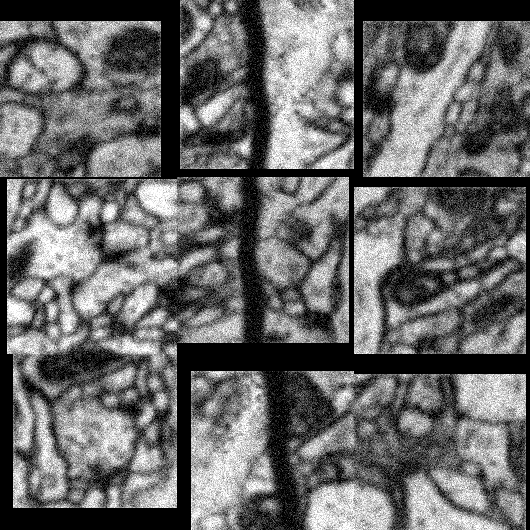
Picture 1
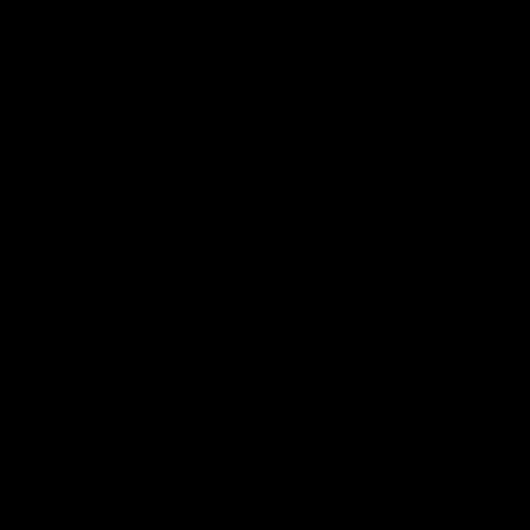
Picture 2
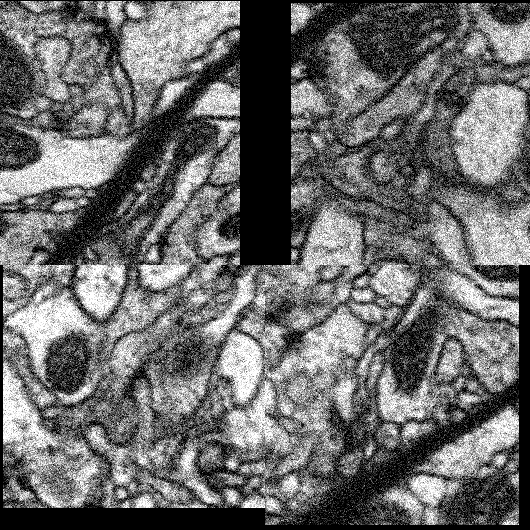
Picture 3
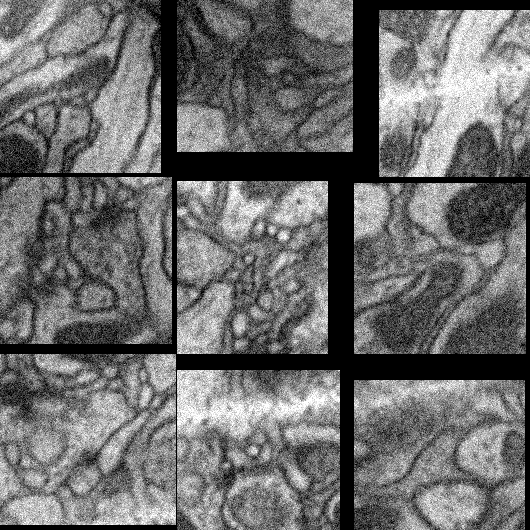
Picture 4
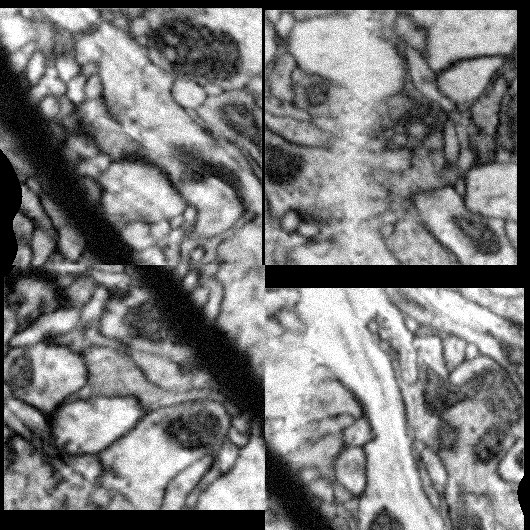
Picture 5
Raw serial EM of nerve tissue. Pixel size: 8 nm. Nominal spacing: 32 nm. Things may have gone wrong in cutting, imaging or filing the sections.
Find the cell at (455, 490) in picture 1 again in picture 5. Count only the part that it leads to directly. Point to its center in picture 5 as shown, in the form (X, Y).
(467, 79)

